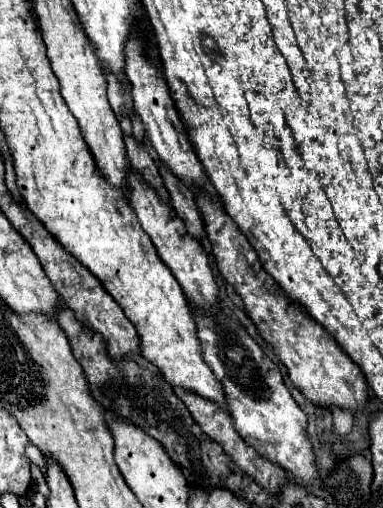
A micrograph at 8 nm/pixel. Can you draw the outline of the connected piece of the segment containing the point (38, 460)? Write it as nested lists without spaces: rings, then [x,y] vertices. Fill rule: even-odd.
[[[29,442],[27,444],[25,453],[26,453],[27,457],[29,457],[29,459],[31,459],[31,462],[33,462],[39,466],[44,477],[46,477],[47,465],[46,465],[46,462],[45,462],[45,459],[44,459],[42,453],[39,451],[39,449],[35,445],[33,445],[31,442]]]

